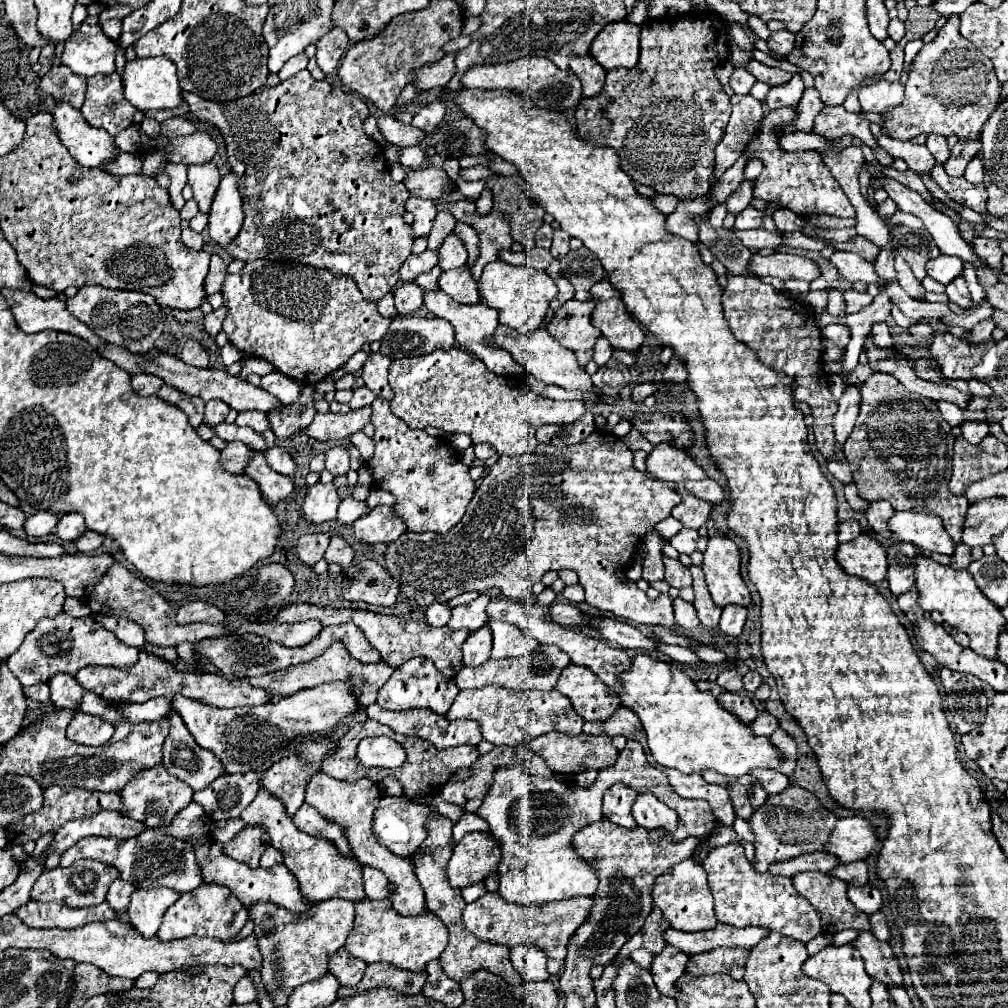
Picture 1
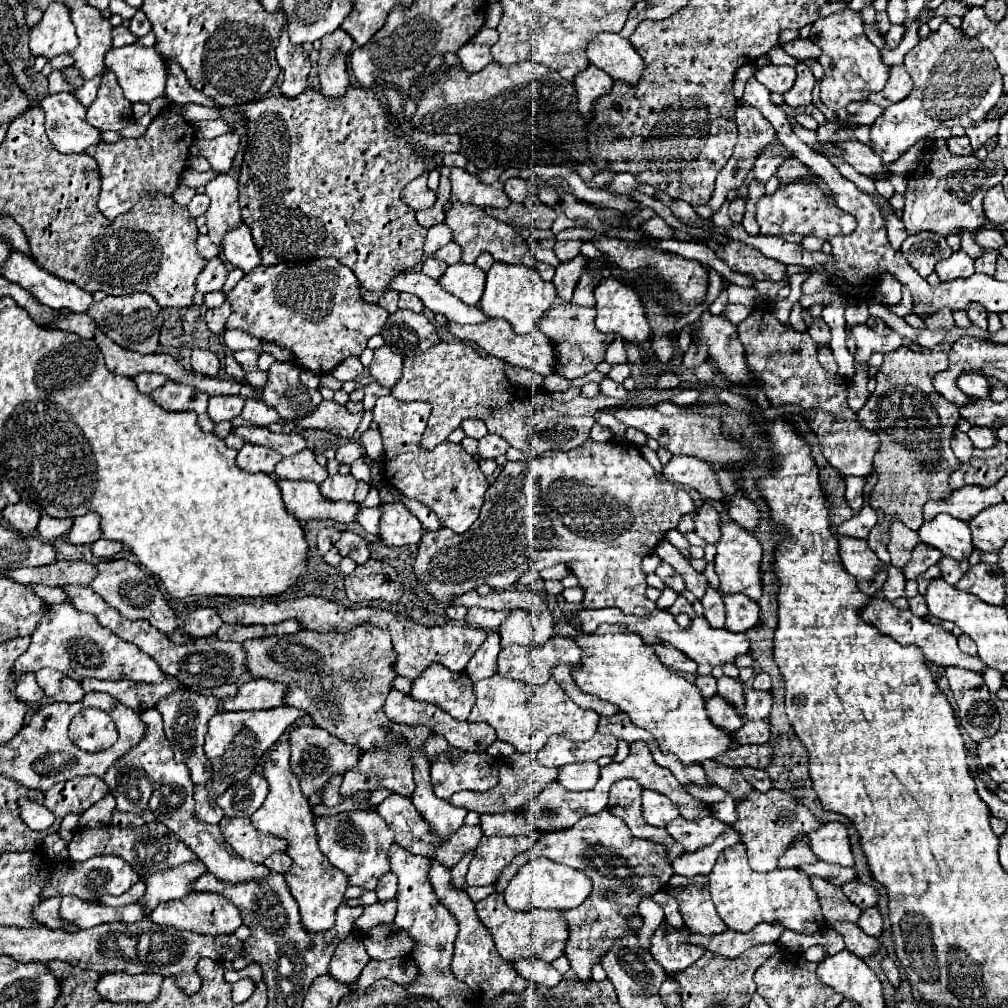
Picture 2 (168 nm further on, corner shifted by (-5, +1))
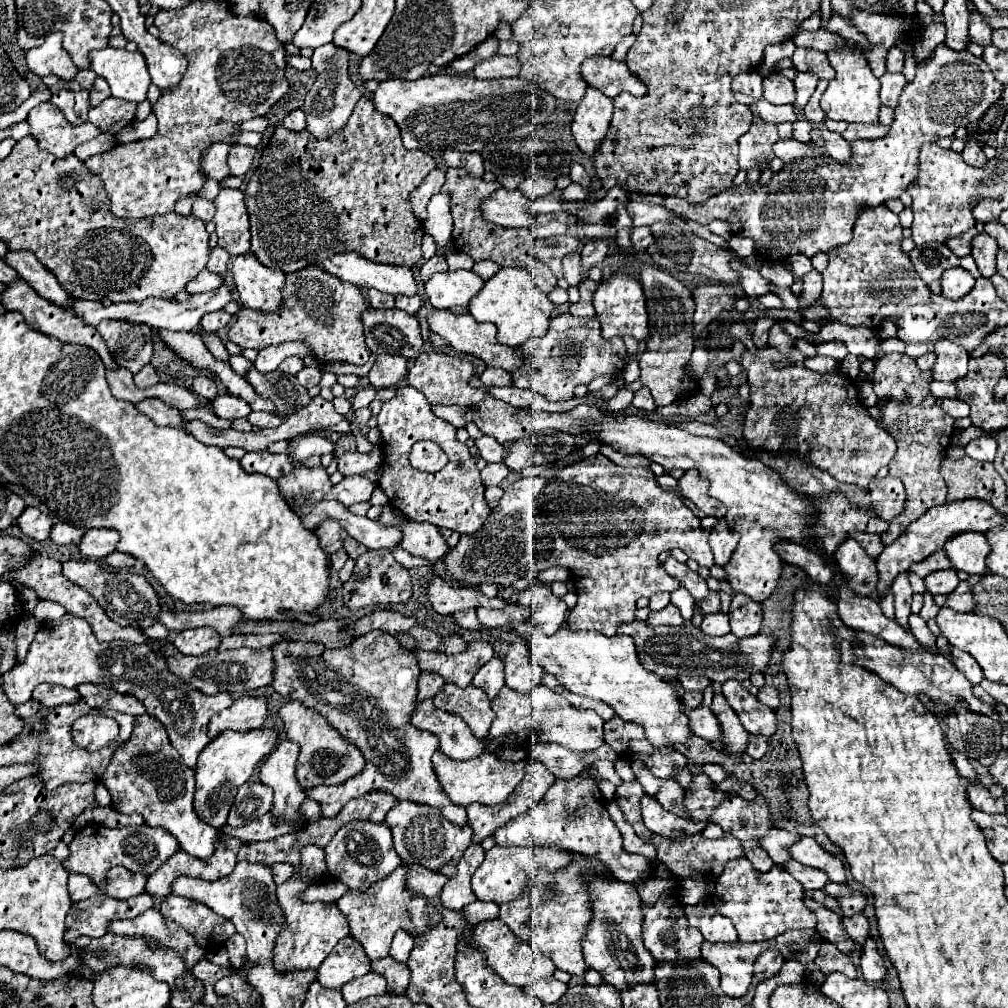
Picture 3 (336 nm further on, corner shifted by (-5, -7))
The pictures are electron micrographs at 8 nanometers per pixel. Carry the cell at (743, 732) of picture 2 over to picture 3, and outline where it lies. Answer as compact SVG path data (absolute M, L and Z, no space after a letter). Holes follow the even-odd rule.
M749 736L749 746L745 750L749 756L753 756L755 760L763 758L765 752L767 752L767 738L761 738L761 736Z

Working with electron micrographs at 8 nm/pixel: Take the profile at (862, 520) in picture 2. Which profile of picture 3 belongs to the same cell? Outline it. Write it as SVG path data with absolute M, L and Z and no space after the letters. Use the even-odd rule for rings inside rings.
M853 532L851 534L863 548L865 552L875 558L881 550L883 550L883 542L881 542L881 534L869 534L869 532Z

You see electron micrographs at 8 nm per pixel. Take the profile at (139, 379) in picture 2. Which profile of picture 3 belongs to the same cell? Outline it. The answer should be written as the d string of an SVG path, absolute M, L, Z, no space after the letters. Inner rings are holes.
M147 364L145 368L141 368L137 374L135 374L135 386L137 388L149 388L153 384L157 384L159 378L157 378L157 372L151 364Z

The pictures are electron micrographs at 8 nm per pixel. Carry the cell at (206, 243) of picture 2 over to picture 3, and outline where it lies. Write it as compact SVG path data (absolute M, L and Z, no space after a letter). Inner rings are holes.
M213 248L213 252L211 252L211 258L209 258L209 264L207 264L207 268L211 270L211 272L217 272L217 274L223 274L225 276L225 272L229 270L229 252L225 252L223 248Z

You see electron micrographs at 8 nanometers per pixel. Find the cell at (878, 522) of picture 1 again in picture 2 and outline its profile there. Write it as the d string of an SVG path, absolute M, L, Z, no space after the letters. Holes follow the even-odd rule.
M893 518L889 524L889 536L891 536L891 540L887 544L887 550L891 554L891 562L895 566L903 568L911 556L911 550L919 544L917 532L907 528L903 522L897 522L897 518Z

